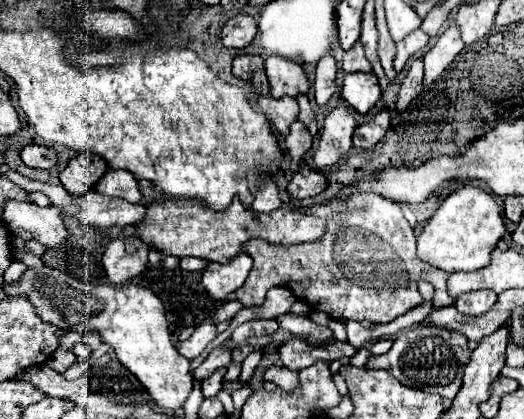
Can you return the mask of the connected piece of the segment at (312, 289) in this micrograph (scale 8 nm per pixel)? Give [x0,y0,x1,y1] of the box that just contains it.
[235,194,455,322]

